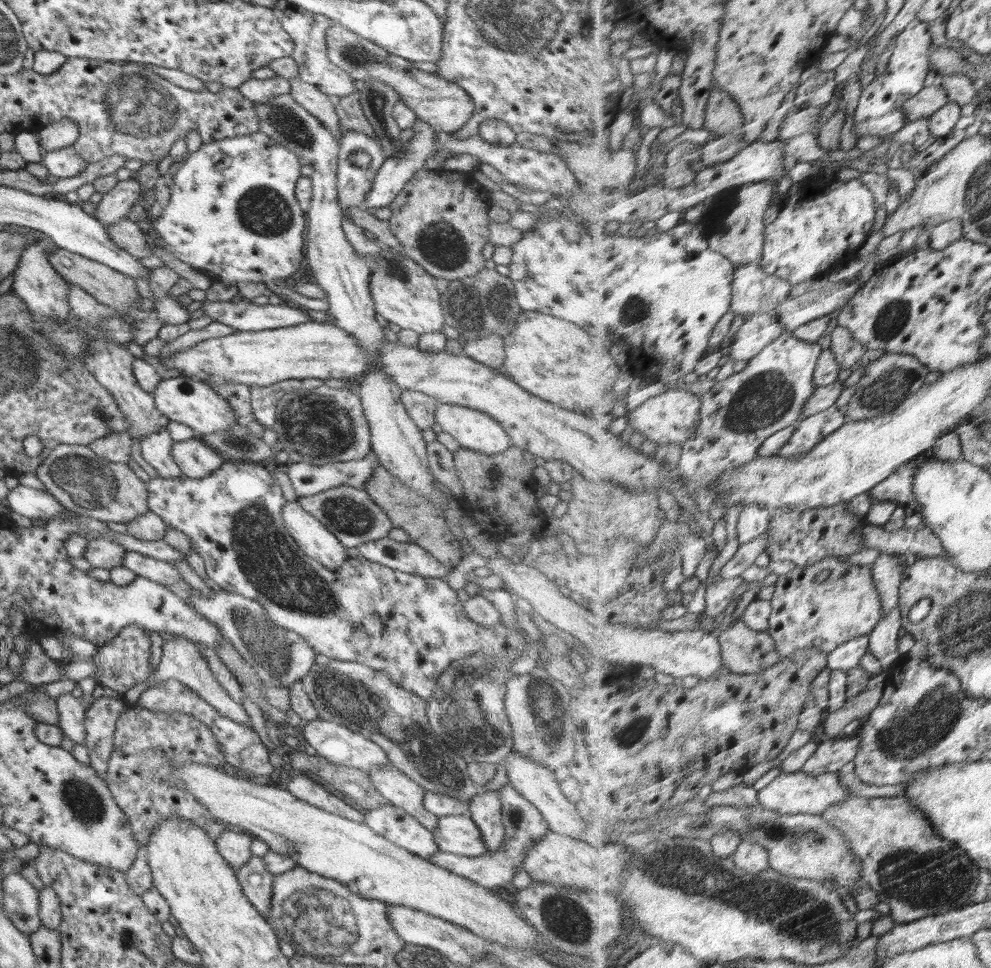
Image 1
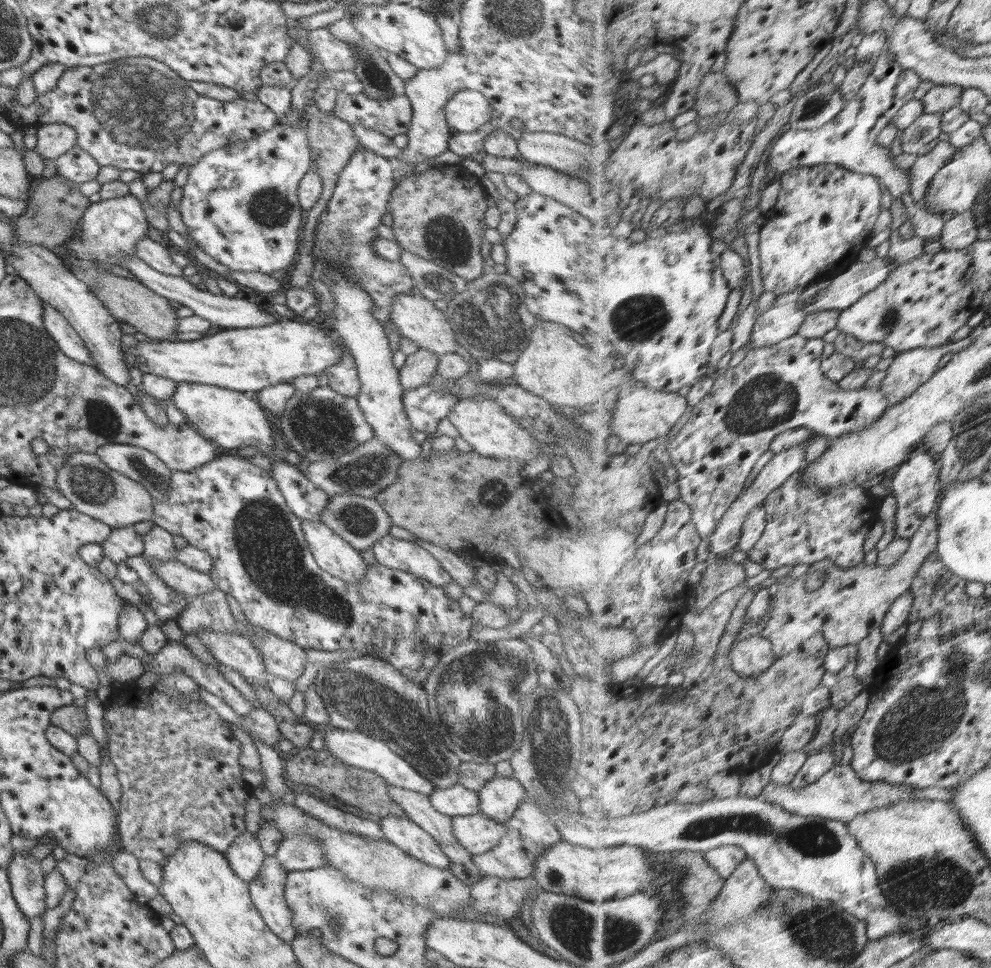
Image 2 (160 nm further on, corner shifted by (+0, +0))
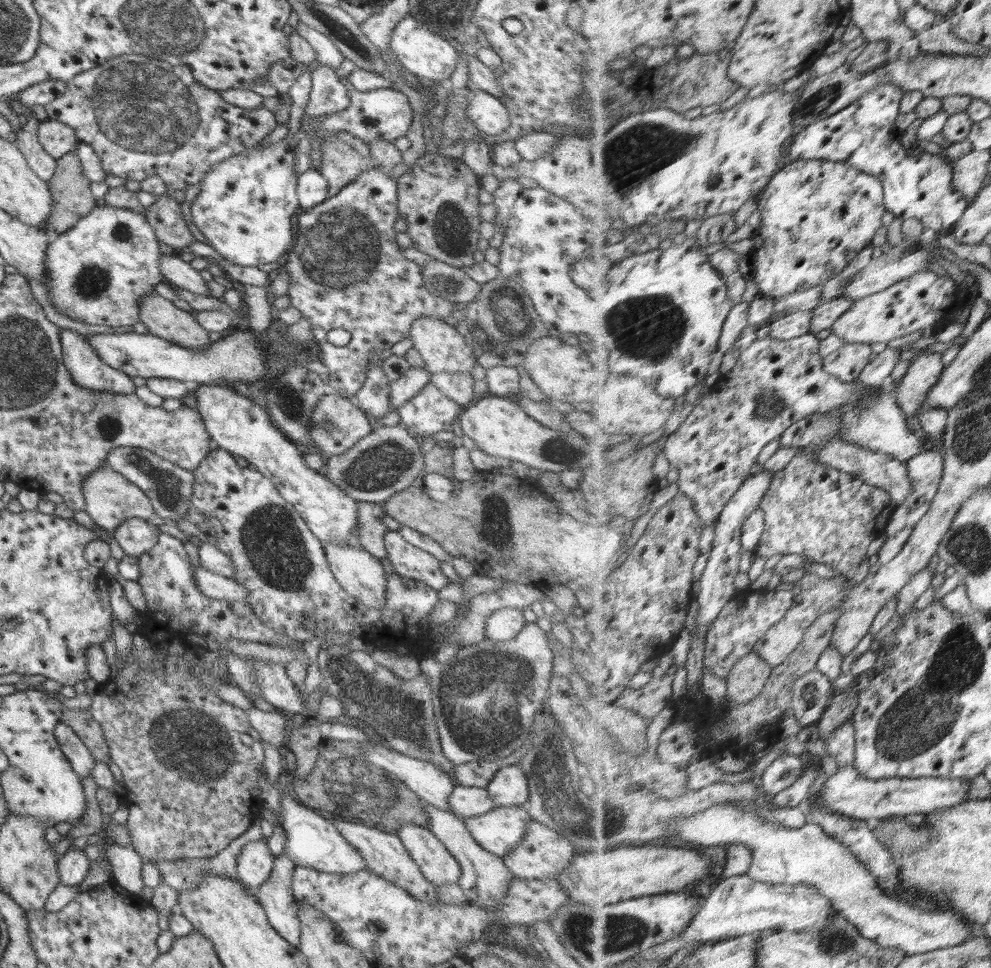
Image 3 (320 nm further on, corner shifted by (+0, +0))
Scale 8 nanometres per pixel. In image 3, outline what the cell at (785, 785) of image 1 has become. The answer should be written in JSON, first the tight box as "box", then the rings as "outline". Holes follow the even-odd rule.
{"box":[820,766,972,822],"outline":[[[842,766],[827,780],[820,800],[822,808],[826,810],[874,822],[887,817],[952,809],[968,801],[970,790],[972,779],[942,777],[871,779],[865,777],[855,766]]]}

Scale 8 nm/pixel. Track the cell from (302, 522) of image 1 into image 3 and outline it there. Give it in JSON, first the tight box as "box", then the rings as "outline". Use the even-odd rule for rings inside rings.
{"box":[322,542,387,608],"outline":[[[322,542],[328,566],[333,572],[338,584],[350,596],[357,598],[368,608],[381,608],[387,601],[387,573],[382,563],[358,544],[332,544]]]}

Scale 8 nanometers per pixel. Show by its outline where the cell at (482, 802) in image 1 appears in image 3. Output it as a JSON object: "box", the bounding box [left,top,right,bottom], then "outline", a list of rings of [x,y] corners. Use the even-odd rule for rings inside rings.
{"box":[486,764,529,807],"outline":[[[518,764],[499,767],[486,790],[496,807],[521,806],[529,798],[528,779]]]}

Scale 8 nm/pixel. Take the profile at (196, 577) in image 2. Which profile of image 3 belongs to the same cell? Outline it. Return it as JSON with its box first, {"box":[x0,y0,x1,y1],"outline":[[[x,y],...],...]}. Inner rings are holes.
{"box":[193,566,247,603],"outline":[[[202,566],[193,567],[196,586],[208,598],[241,603],[247,600],[247,590],[234,579],[214,574]]]}

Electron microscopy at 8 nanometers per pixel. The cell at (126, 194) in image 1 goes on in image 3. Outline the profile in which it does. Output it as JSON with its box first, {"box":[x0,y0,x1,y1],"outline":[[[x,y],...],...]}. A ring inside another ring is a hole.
{"box":[45,205,166,328],"outline":[[[109,205],[96,206],[70,230],[48,244],[45,260],[47,296],[58,313],[74,321],[114,328],[134,326],[138,323],[141,298],[153,294],[154,286],[165,282],[166,278],[160,270],[160,256],[158,240],[144,215]]]}

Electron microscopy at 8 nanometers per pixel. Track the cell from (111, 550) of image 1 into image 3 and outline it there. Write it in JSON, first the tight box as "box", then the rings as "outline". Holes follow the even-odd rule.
{"box":[114,518,161,557],"outline":[[[129,518],[114,530],[114,540],[126,555],[139,557],[148,552],[158,540],[161,533],[157,526],[139,518]]]}

